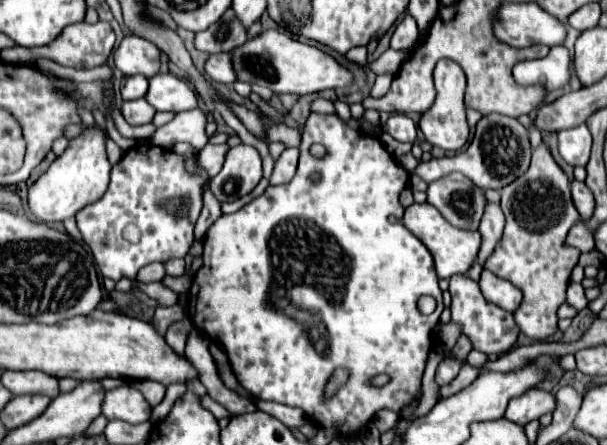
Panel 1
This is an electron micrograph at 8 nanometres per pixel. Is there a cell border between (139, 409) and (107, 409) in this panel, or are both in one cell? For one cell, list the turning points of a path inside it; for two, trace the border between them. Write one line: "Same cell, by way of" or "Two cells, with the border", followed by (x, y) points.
Same cell, by way of (134, 415), (122, 410)

